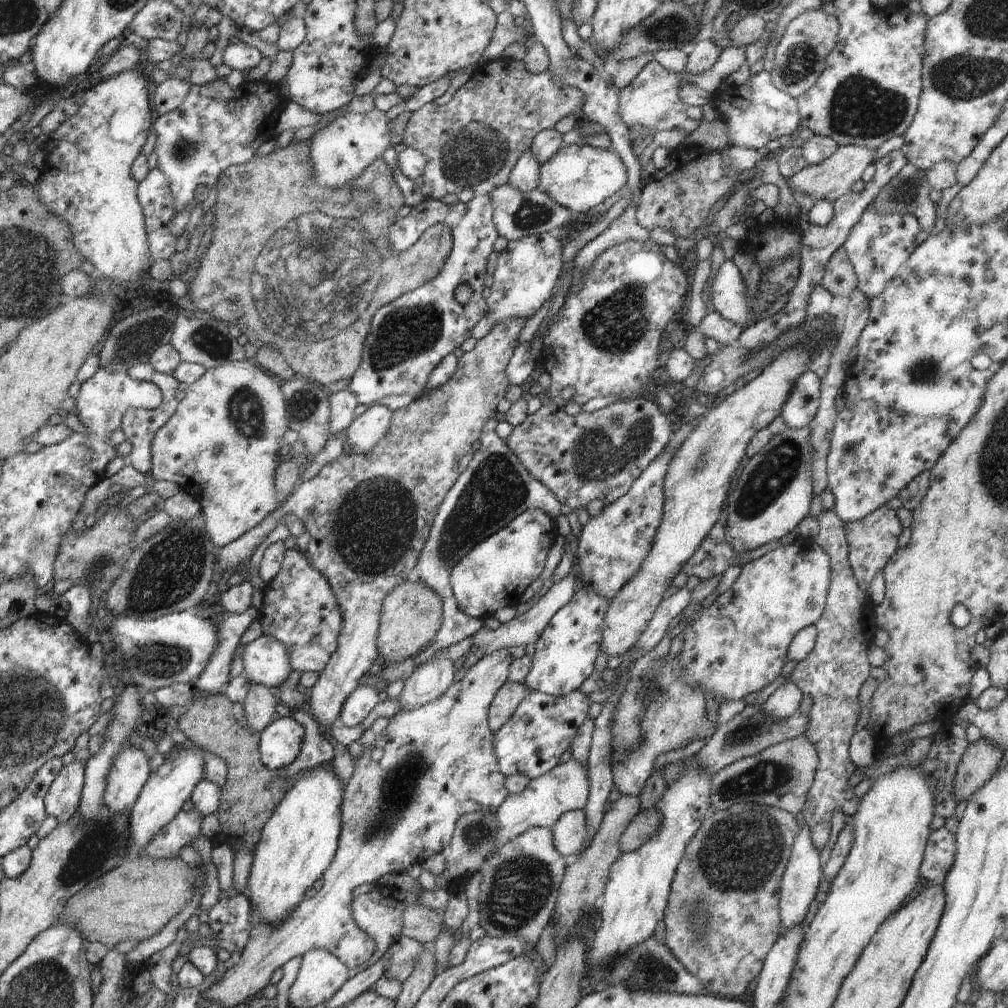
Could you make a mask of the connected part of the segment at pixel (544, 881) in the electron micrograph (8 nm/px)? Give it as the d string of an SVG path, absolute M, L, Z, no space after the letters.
M536 827L527 830L501 846L488 858L483 870L479 900L480 924L487 936L512 934L525 939L524 955L534 953L544 928L551 920L560 885L570 862L553 845L550 829Z

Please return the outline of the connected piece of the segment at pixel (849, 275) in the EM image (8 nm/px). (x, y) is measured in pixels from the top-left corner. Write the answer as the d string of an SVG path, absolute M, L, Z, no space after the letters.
M843 246L830 257L821 284L833 296L849 297L857 288L857 276Z

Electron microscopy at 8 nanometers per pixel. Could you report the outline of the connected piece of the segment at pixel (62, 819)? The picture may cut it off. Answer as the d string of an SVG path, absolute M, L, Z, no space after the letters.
M74 760L61 768L44 797L47 816L54 816L58 825L68 822L78 810L85 779L85 762Z

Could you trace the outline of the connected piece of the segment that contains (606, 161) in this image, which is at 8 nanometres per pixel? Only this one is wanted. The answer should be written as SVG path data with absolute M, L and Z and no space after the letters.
M586 144L566 145L539 167L538 188L576 214L593 211L594 206L602 204L627 184L627 170L616 151Z

